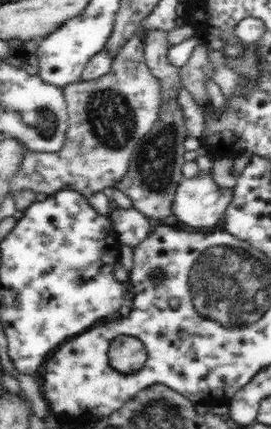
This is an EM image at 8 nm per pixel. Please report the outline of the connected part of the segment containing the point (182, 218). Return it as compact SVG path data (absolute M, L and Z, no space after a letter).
M206 156L198 157L196 160L200 171L192 179L183 179L178 185L174 199L172 201L172 214L176 218L175 224L188 228L188 231L212 231L225 217L226 207L232 204L234 189L222 189L214 183L210 175L210 165L213 159Z

